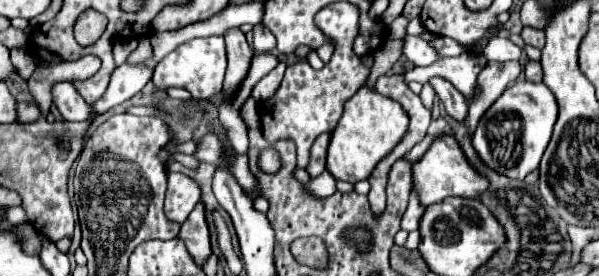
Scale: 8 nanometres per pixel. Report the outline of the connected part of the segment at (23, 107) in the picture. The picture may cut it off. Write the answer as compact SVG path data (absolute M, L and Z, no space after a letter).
M19 103L19 121L31 123L39 117L39 109L35 103Z

